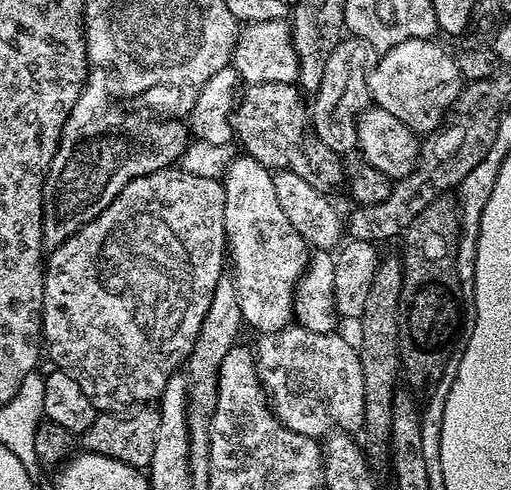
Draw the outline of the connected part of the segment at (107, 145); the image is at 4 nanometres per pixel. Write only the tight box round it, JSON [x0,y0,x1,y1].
[61,67,190,187]

